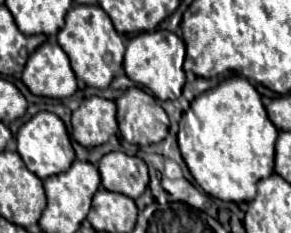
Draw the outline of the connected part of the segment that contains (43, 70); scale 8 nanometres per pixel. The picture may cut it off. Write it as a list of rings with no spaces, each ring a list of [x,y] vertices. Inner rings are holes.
[[[45,41],[27,59],[21,75],[33,95],[65,99],[77,91],[77,79],[69,65],[69,57],[55,41]]]

